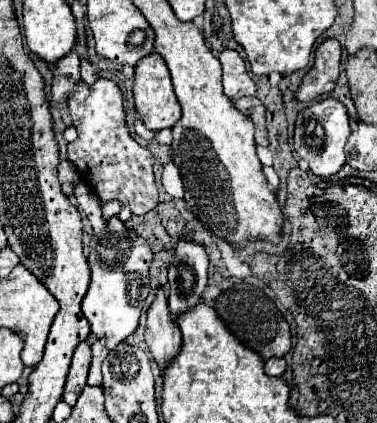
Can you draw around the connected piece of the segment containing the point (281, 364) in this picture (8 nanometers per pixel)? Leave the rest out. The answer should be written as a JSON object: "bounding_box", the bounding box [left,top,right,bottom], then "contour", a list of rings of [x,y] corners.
{"bounding_box":[265,358,287,376],"contour":[[[269,358],[269,360],[265,362],[265,372],[267,372],[269,376],[281,376],[281,374],[285,372],[285,368],[287,368],[285,358]]]}

